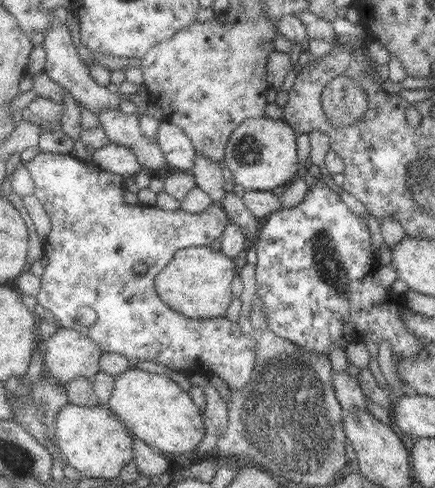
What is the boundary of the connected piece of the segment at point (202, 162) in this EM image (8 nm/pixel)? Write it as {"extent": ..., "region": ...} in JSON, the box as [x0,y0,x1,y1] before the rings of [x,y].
{"extent":[191,154,226,204],"region":[[[197,154],[191,173],[195,176],[197,187],[206,192],[214,204],[222,204],[226,196],[226,181],[219,162],[212,162],[209,158]]]}

